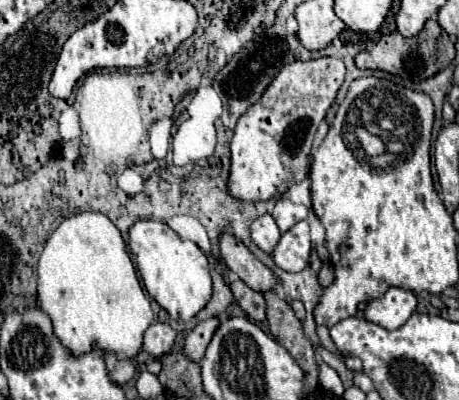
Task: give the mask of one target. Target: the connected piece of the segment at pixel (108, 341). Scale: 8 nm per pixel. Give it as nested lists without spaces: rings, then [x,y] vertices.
[[[99,212],[74,213],[51,233],[37,269],[39,307],[51,317],[55,335],[75,355],[97,347],[131,359],[143,347],[143,333],[153,311],[137,281],[117,227]]]

